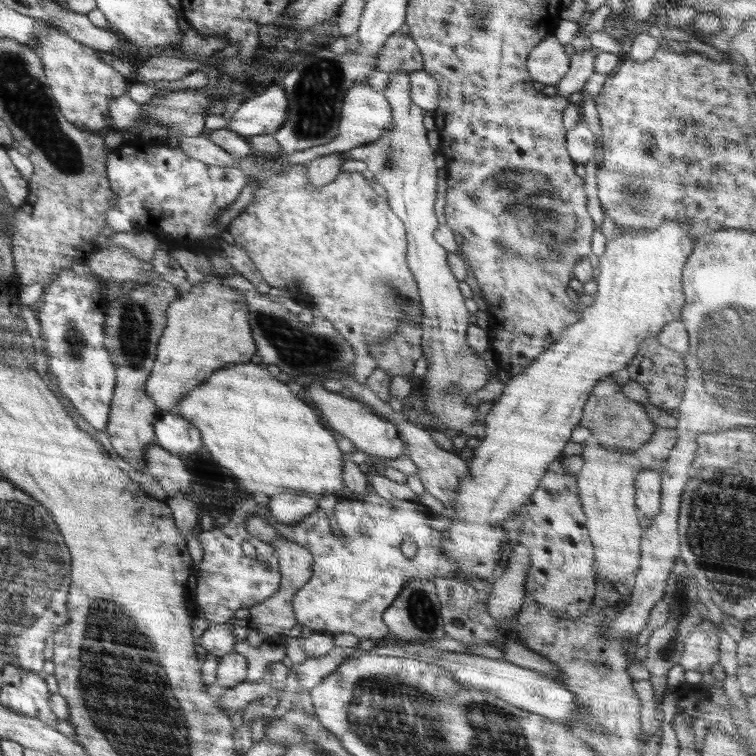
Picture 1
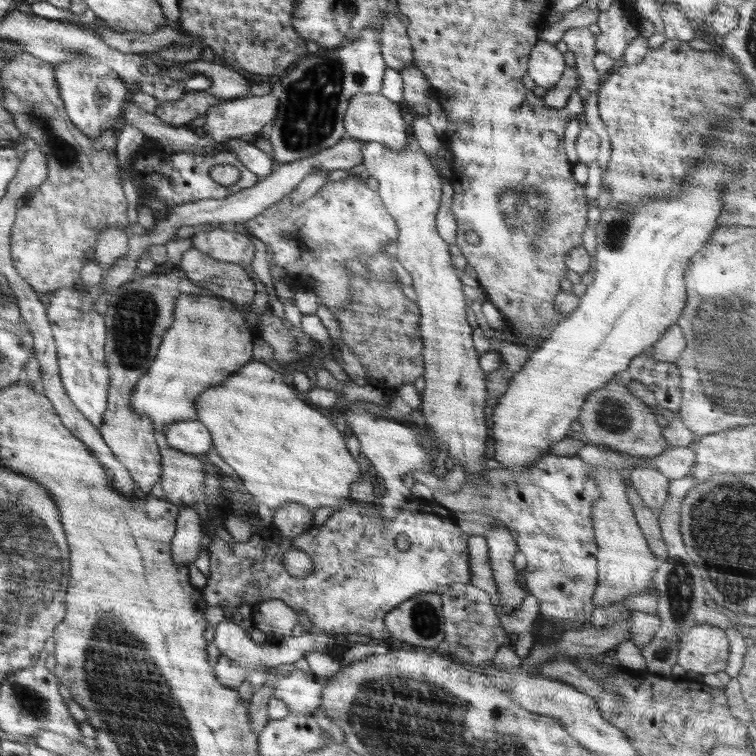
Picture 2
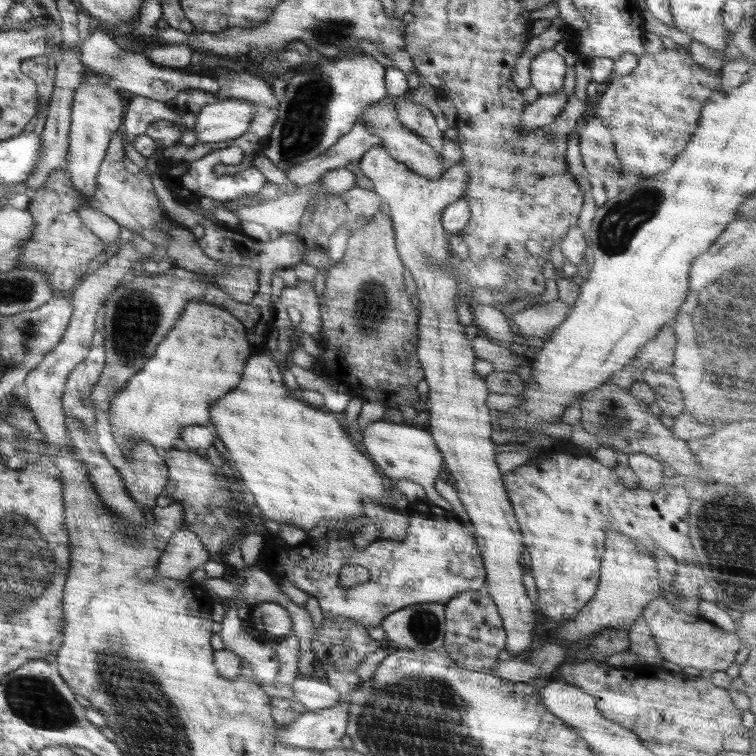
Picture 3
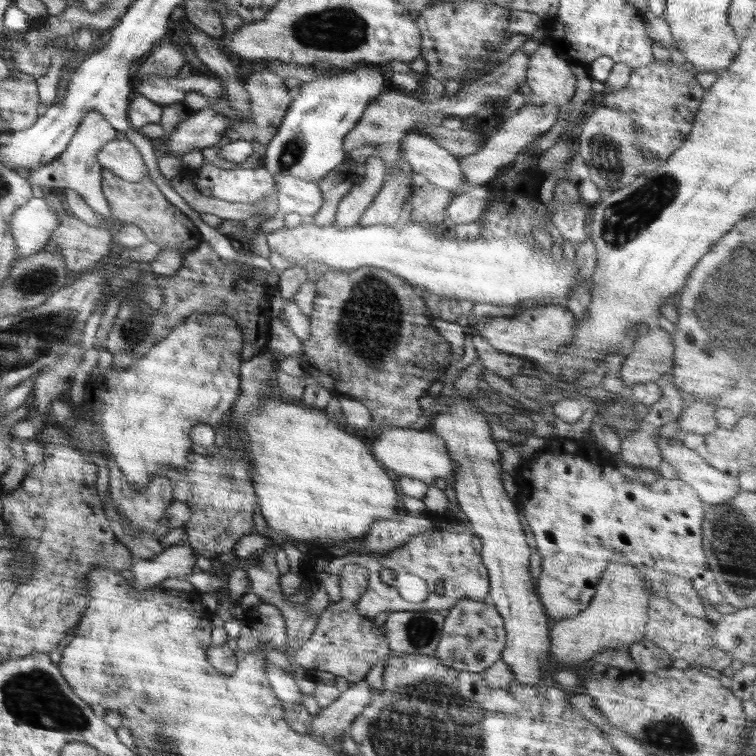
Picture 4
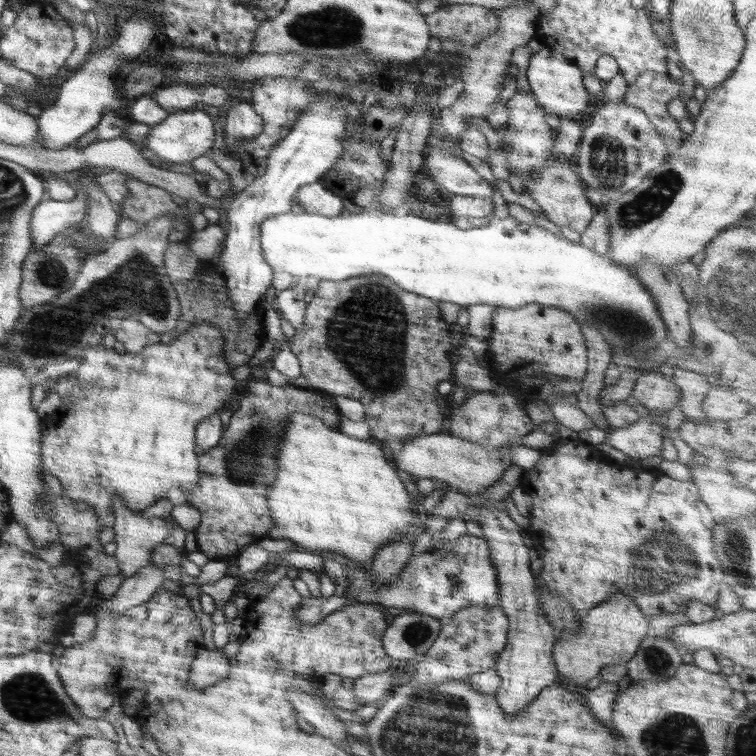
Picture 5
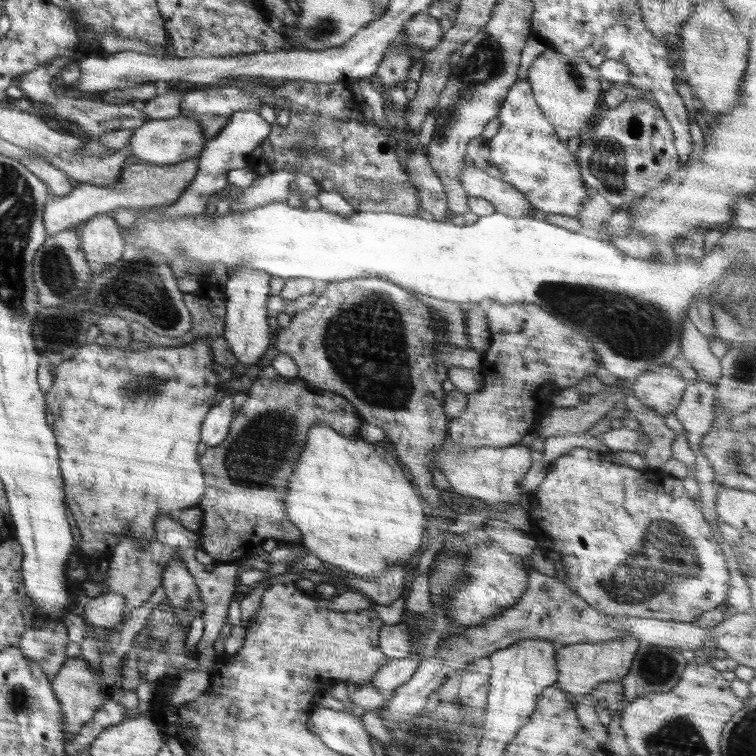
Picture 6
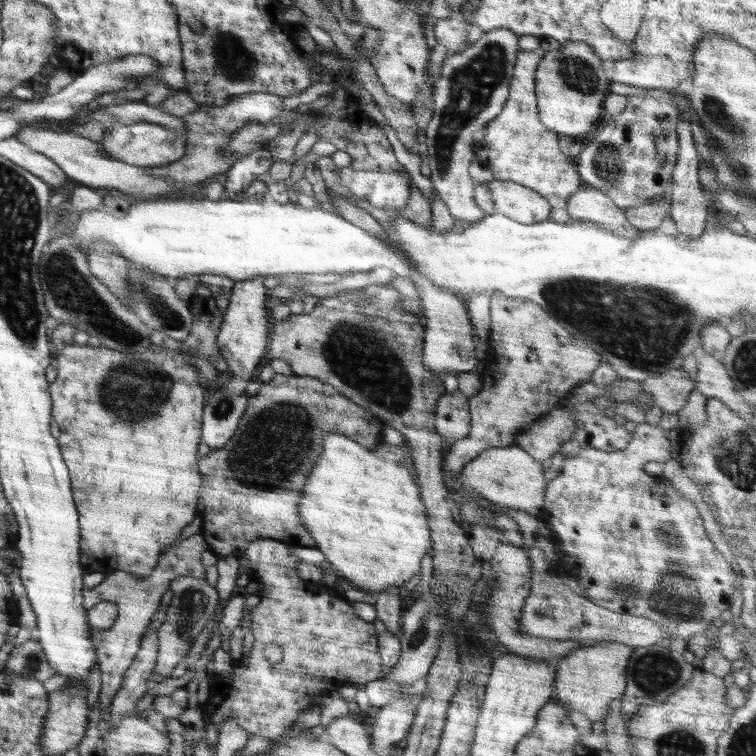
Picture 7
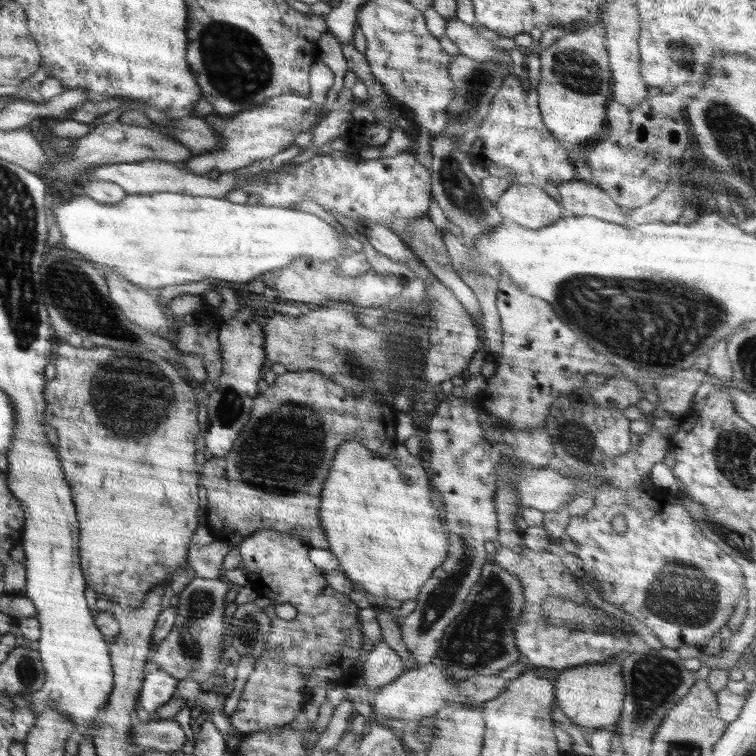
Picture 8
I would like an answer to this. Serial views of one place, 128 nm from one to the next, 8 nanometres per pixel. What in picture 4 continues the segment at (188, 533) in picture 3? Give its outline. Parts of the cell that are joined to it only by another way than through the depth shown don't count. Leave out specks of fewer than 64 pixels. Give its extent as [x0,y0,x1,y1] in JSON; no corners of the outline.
[131,544,196,593]

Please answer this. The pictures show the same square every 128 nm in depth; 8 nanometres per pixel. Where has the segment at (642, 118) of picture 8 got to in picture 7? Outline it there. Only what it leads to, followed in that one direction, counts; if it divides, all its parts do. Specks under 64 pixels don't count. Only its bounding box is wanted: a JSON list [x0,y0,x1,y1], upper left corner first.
[575,95,680,208]

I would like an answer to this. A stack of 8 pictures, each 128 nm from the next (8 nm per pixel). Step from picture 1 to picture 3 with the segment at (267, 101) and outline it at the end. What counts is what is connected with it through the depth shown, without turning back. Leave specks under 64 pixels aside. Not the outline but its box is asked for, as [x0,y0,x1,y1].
[192,99,255,144]

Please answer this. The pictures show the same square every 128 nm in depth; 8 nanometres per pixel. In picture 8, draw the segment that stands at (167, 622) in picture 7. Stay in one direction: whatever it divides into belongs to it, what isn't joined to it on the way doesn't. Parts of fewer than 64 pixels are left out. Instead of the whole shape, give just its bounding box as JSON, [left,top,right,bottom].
[150,576,233,684]

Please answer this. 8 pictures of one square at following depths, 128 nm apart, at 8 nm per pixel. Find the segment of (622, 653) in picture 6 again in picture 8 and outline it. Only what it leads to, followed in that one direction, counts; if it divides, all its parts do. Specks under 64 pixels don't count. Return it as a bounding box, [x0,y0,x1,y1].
[555,656,625,735]

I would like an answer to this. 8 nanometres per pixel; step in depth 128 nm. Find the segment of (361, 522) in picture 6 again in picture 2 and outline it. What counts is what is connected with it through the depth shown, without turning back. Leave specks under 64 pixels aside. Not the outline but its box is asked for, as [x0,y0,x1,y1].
[196,362,377,512]

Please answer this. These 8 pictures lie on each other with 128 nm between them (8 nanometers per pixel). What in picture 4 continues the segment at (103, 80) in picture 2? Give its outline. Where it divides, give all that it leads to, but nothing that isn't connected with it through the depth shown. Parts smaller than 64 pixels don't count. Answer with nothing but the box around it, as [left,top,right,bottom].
[26,111,116,228]

